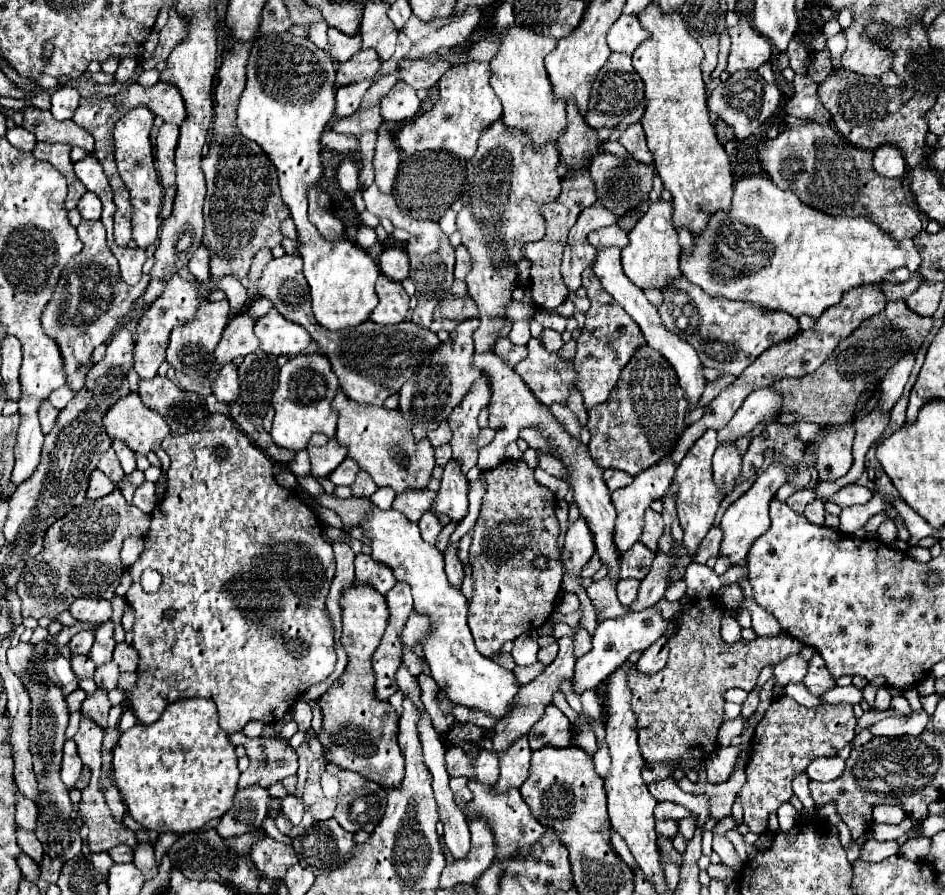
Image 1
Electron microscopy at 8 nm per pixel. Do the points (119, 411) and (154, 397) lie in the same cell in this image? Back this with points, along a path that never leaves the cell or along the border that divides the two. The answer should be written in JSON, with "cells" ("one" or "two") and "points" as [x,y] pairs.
{"cells":"two","points":[[137,392],[146,406],[157,410],[164,416],[170,433]]}

